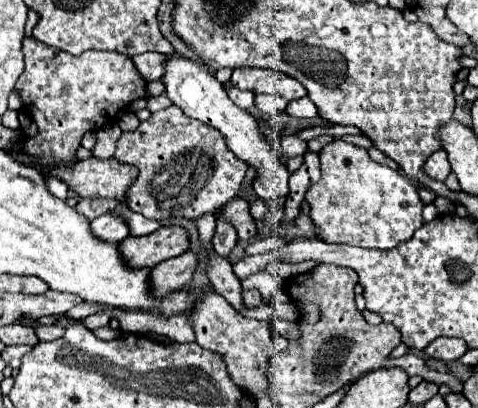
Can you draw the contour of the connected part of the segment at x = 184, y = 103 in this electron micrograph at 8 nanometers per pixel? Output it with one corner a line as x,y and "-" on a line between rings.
170,54
164,60
164,74
162,74
162,84
166,88
166,96
190,118
202,120
214,128
218,128
230,150
240,156
246,164
256,166
256,180
254,180
254,188
256,194
264,200
278,200
288,196
288,178
290,172
280,164
276,150
266,142
266,138
260,134
256,120
250,116
250,112
238,108
226,94
226,88
206,70
202,68
198,62
192,62
186,56
178,56
178,54

